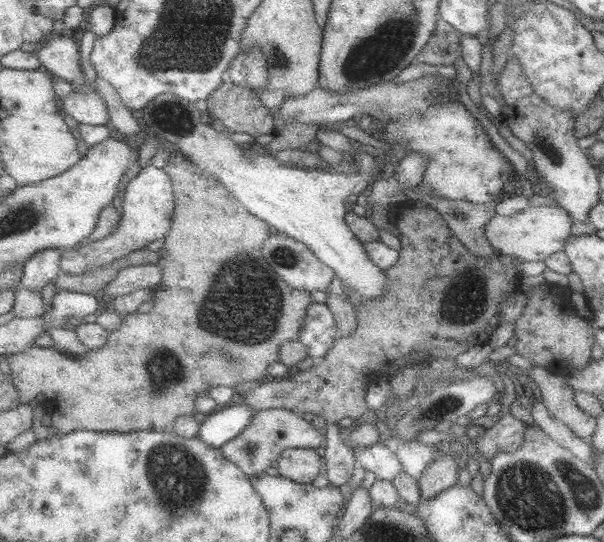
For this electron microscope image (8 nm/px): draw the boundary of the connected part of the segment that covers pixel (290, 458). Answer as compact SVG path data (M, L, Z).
M289 448L279 461L280 474L310 484L322 474L323 451L315 448Z

